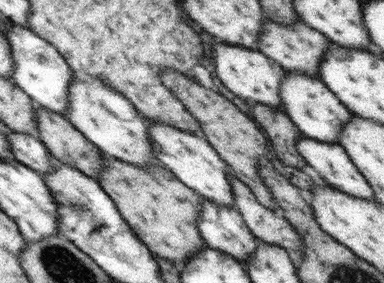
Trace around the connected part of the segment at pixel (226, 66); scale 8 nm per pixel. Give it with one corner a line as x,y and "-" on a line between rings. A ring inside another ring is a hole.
218,42
212,48
212,64
214,64
216,74
218,74
222,84
248,104
260,103
283,110
281,98
279,98
279,90
281,89
280,83
285,77
286,70
277,62
262,54
262,52

